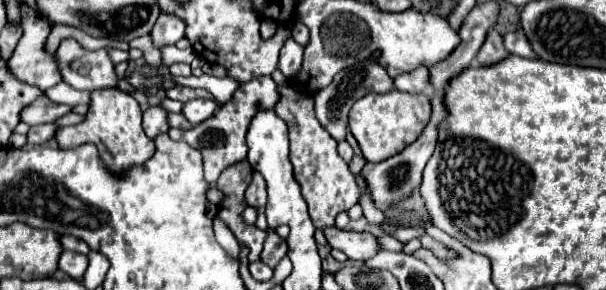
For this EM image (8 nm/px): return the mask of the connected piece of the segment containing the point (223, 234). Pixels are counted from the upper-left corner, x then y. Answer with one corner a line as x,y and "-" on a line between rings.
214,217
214,233
216,233
216,241
224,249
228,249
228,255
234,255
236,261
238,261
240,259
240,245
238,245
236,237
232,235
232,231
218,217

